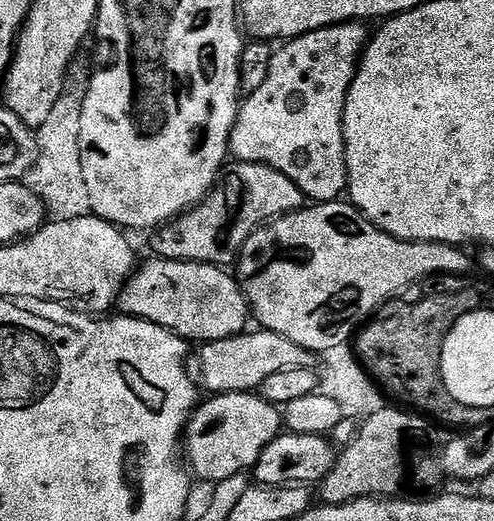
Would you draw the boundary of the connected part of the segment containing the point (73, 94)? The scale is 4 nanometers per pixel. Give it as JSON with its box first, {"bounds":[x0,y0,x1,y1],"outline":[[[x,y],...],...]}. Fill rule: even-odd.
{"bounds":[25,86,93,222],"outline":[[[85,86],[66,89],[55,102],[54,110],[46,123],[36,131],[38,156],[36,164],[28,171],[25,185],[42,203],[46,211],[56,220],[70,222],[93,214],[87,184],[84,183],[82,164],[82,101],[85,99]]]}

